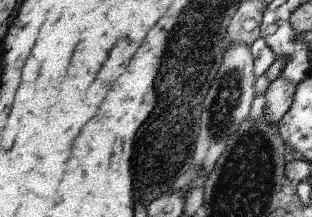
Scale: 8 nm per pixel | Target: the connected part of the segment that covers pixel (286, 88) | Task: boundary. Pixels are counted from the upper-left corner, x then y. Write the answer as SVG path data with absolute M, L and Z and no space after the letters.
M281 76L270 83L264 94L266 103L263 113L263 117L270 124L278 124L281 118L289 111L296 90L296 84L285 80Z

